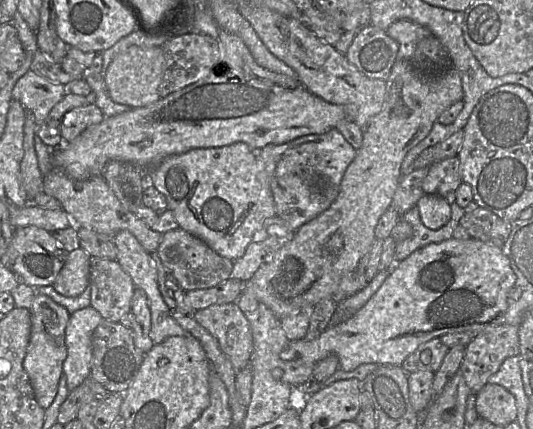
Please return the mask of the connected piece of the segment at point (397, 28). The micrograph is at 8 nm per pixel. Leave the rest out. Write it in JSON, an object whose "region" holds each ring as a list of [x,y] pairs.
{"region":[[[397,20],[387,29],[387,34],[399,44],[397,60],[412,58],[418,43],[432,33],[425,27],[410,20]]]}

